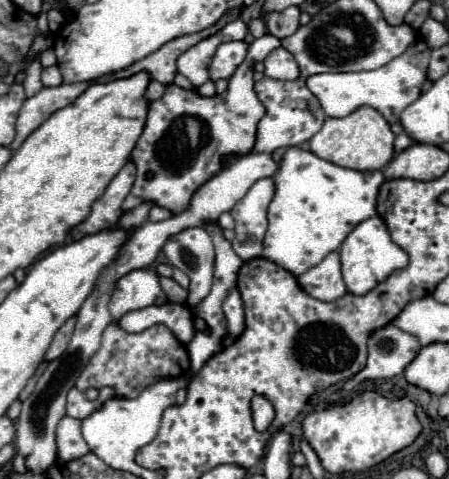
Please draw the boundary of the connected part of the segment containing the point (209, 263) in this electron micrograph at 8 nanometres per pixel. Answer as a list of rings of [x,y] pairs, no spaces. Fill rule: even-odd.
[[[203,227],[183,229],[181,233],[169,237],[169,241],[163,245],[163,253],[173,267],[189,275],[191,285],[187,305],[195,307],[209,295],[211,289],[215,261],[211,237]]]

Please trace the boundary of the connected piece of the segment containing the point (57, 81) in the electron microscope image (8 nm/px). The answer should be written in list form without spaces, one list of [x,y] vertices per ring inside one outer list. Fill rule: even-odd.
[[[47,67],[47,69],[43,69],[41,79],[43,79],[43,85],[45,85],[45,87],[63,85],[63,75],[59,73],[59,69],[57,69],[57,67]]]

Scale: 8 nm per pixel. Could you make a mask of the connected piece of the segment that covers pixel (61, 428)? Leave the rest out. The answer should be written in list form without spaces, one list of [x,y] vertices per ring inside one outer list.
[[[63,417],[57,425],[57,455],[63,463],[73,461],[89,453],[89,447],[81,435],[81,421],[73,417]]]

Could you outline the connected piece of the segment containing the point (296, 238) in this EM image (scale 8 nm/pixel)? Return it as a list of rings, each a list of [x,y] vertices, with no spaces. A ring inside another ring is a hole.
[[[289,147],[281,159],[279,171],[273,177],[275,181],[275,197],[269,204],[269,229],[263,241],[263,257],[291,271],[293,275],[303,275],[307,269],[315,267],[323,257],[331,251],[337,251],[343,239],[351,233],[351,229],[377,215],[377,193],[381,183],[385,181],[381,171],[355,171],[345,169],[325,159],[319,159],[311,151]]]

